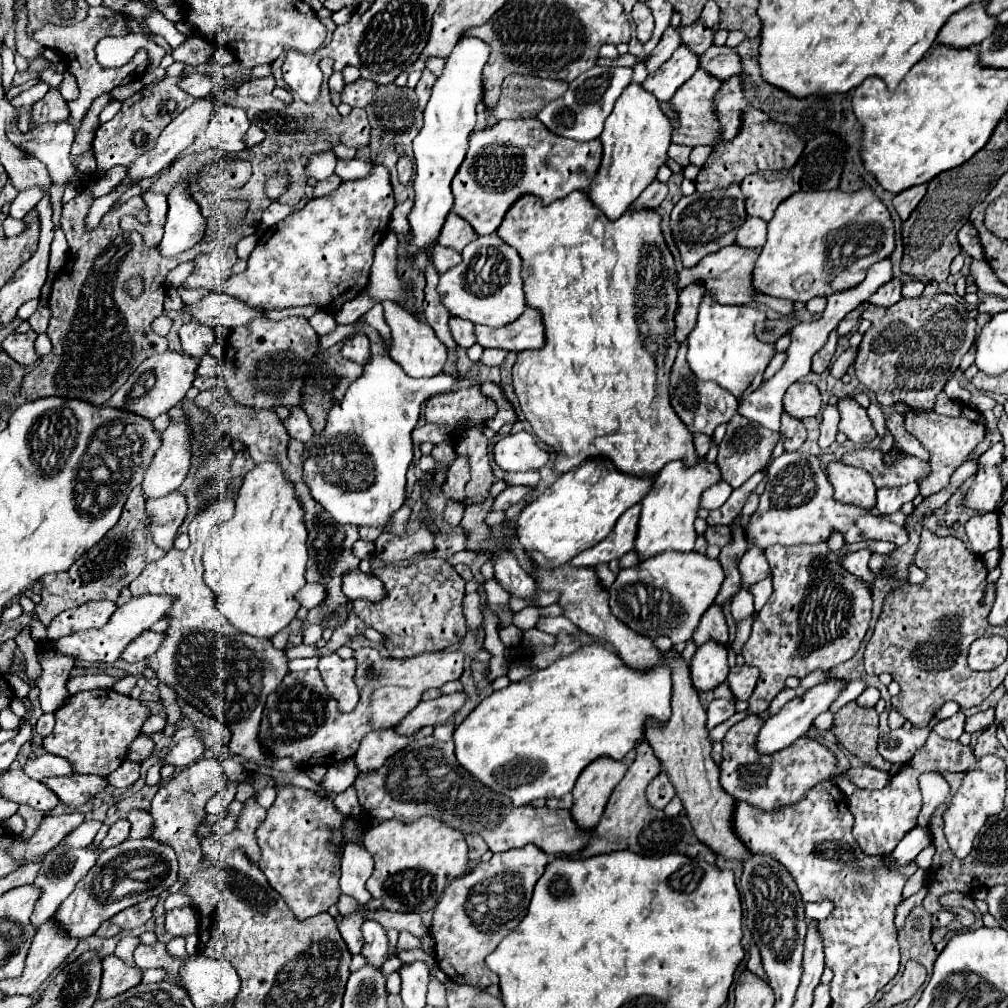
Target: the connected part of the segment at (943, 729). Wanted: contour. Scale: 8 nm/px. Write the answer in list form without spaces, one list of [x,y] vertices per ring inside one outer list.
[[[958,711],[956,715],[952,715],[948,719],[942,719],[934,727],[934,731],[944,739],[954,739],[956,741],[964,733],[964,725],[966,725],[966,715],[962,711]]]

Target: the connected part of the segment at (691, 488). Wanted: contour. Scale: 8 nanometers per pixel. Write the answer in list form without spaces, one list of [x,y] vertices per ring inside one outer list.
[[[698,457],[694,465],[686,465],[684,461],[670,461],[658,473],[650,493],[642,499],[642,515],[638,521],[636,535],[636,551],[642,559],[662,553],[666,549],[674,551],[692,551],[698,533],[694,531],[694,521],[700,511],[702,493],[716,485],[722,479],[718,463],[710,463],[704,457]]]

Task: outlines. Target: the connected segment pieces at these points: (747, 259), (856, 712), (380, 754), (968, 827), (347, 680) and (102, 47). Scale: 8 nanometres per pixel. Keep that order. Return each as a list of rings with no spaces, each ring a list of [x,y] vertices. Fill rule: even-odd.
[[[736,243],[726,245],[726,247],[718,249],[716,253],[710,253],[708,257],[704,257],[696,267],[682,269],[678,273],[678,289],[684,289],[686,285],[690,285],[694,281],[702,281],[706,285],[706,291],[712,293],[716,297],[716,301],[720,301],[722,305],[746,305],[760,295],[752,283],[754,261],[758,259],[760,251],[762,251],[760,247],[746,249],[742,245],[736,245]]]
[[[854,701],[846,703],[836,715],[834,715],[834,735],[840,739],[840,745],[860,757],[864,763],[876,767],[876,769],[890,769],[890,763],[882,759],[878,753],[878,713],[874,707],[858,707]]]
[[[388,727],[388,729],[376,729],[372,733],[368,733],[364,739],[362,739],[362,745],[358,749],[358,753],[354,755],[356,759],[356,765],[360,769],[360,773],[364,771],[372,771],[372,769],[378,769],[384,765],[384,761],[388,757],[392,757],[396,751],[404,749],[406,745],[422,739],[422,737],[428,737],[432,735],[432,727],[422,727],[418,729],[414,735],[406,737],[406,735],[400,735],[396,731],[396,727]]]
[[[986,755],[974,763],[974,771],[968,771],[968,775],[962,781],[962,787],[952,797],[952,805],[946,809],[946,839],[950,843],[950,849],[956,857],[964,859],[972,851],[974,837],[980,833],[980,829],[986,825],[986,821],[994,815],[998,815],[1004,807],[1004,795],[1006,795],[1006,765],[1004,759]]]
[[[336,653],[322,655],[318,671],[322,675],[324,685],[328,687],[328,693],[336,699],[338,709],[342,709],[342,713],[350,713],[358,703],[358,689],[352,681],[356,671],[356,661],[342,659]]]
[[[130,33],[126,37],[104,37],[96,45],[96,59],[102,67],[122,67],[128,63],[134,53],[140,49],[140,46],[147,49],[149,56],[149,65],[146,71],[159,66],[165,51],[158,46],[146,33]]]

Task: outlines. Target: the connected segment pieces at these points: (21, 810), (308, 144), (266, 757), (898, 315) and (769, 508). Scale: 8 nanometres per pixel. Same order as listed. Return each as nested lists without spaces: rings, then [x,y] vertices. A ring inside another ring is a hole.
[[[20,805],[18,807],[18,815],[22,815],[24,821],[26,821],[26,829],[24,829],[22,837],[24,839],[30,839],[34,835],[34,831],[38,829],[40,821],[44,819],[44,813],[42,811],[36,811],[36,809],[30,809],[30,805]]]
[[[326,81],[322,85],[322,95],[312,105],[304,103],[300,99],[292,99],[292,103],[284,103],[284,101],[276,99],[274,95],[236,97],[236,99],[228,99],[228,103],[242,107],[246,111],[250,123],[258,125],[268,135],[262,141],[262,147],[252,147],[252,157],[246,157],[246,155],[240,157],[240,159],[246,159],[246,161],[252,163],[254,173],[244,187],[232,191],[234,197],[248,199],[248,203],[250,203],[250,209],[244,215],[244,223],[238,229],[232,229],[232,233],[234,233],[232,239],[240,239],[240,237],[256,231],[256,225],[260,221],[262,211],[272,203],[266,197],[266,191],[264,191],[266,179],[268,179],[270,173],[276,171],[278,165],[282,165],[282,161],[286,161],[286,159],[290,161],[290,171],[292,171],[292,179],[294,179],[294,187],[296,187],[294,199],[300,199],[304,195],[304,187],[306,187],[306,165],[308,165],[310,155],[332,151],[338,143],[354,147],[354,149],[366,147],[370,143],[370,125],[368,125],[366,109],[352,109],[352,113],[348,117],[342,117],[330,101]],[[270,141],[276,141],[276,147],[266,147]]]
[[[224,487],[222,493],[216,499],[208,499],[206,507],[200,507],[198,513],[194,515],[194,519],[190,521],[188,527],[190,547],[186,551],[170,551],[163,558],[146,565],[146,569],[140,573],[140,577],[132,581],[130,593],[132,593],[132,597],[140,597],[144,593],[170,593],[170,595],[176,595],[176,601],[174,601],[170,613],[168,613],[170,627],[166,631],[166,639],[164,639],[160,651],[154,653],[154,657],[148,657],[148,667],[152,667],[158,673],[158,679],[168,683],[172,689],[176,689],[176,693],[182,699],[192,703],[202,713],[206,713],[210,717],[216,717],[218,721],[228,725],[232,735],[234,735],[234,745],[230,745],[230,751],[234,755],[242,757],[244,761],[274,763],[276,757],[270,755],[270,751],[264,745],[260,745],[258,729],[260,729],[260,719],[262,719],[262,711],[264,711],[268,695],[274,689],[278,689],[282,679],[288,675],[288,657],[286,657],[284,651],[274,649],[270,639],[250,637],[250,641],[248,641],[248,637],[242,631],[234,629],[222,617],[222,613],[218,613],[214,593],[202,579],[202,573],[204,573],[204,569],[202,569],[204,543],[210,537],[210,533],[214,531],[214,527],[220,525],[222,521],[228,521],[232,515],[234,515],[232,487]]]
[[[950,293],[916,299],[902,297],[898,303],[894,303],[894,307],[870,305],[862,313],[862,319],[868,319],[872,327],[864,333],[862,345],[858,347],[858,357],[854,361],[858,381],[864,383],[876,395],[876,401],[880,405],[894,405],[898,401],[904,401],[914,409],[922,409],[926,413],[932,411],[938,393],[954,375],[962,355],[972,347],[972,341],[976,337],[976,321],[968,317],[968,309],[964,307],[964,303]]]
[[[784,451],[768,467],[766,489],[760,495],[760,505],[744,529],[746,543],[760,549],[772,545],[818,543],[818,541],[826,541],[832,529],[840,531],[846,543],[880,539],[880,541],[892,541],[896,545],[904,545],[908,541],[904,527],[898,527],[888,517],[874,517],[866,509],[858,509],[854,505],[842,505],[834,501],[830,481],[820,465],[818,455],[802,453],[802,451],[794,451],[794,453]]]

